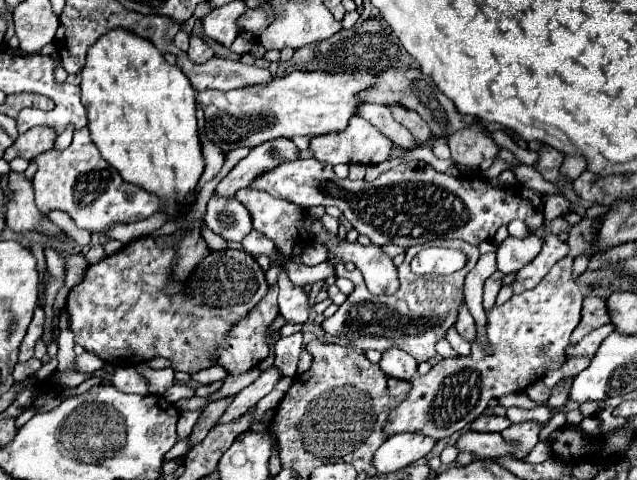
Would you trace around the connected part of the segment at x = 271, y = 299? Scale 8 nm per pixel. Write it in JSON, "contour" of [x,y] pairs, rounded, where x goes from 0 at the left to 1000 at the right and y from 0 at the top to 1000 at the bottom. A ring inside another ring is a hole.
{"contour":[[[422,598],[419,615],[394,644],[394,652],[375,669],[363,694],[359,694],[359,710],[353,719],[353,727],[347,731],[347,744],[344,744],[344,760],[359,777],[359,781],[378,781],[378,777],[388,777],[391,769],[397,769],[407,752],[413,752],[419,740],[422,740],[422,723],[416,715],[416,694],[419,694],[419,681],[425,677],[425,669],[435,660],[438,652],[438,640],[435,640],[435,598]]]}

